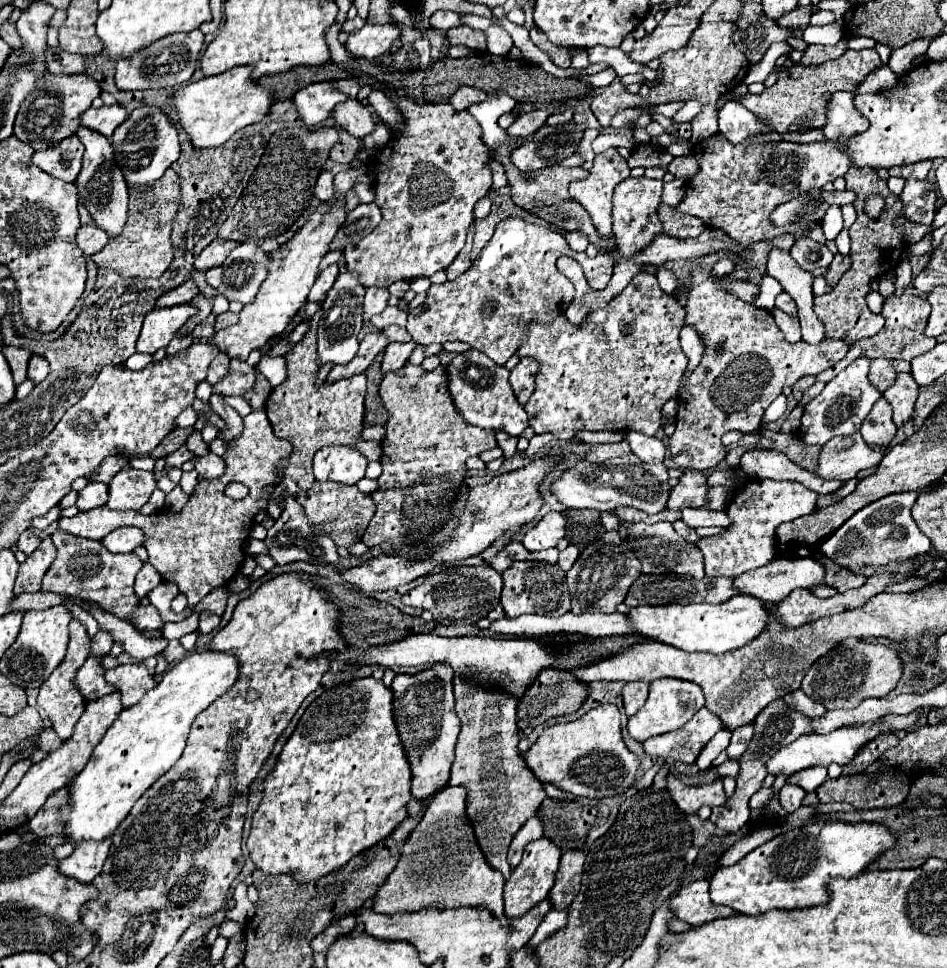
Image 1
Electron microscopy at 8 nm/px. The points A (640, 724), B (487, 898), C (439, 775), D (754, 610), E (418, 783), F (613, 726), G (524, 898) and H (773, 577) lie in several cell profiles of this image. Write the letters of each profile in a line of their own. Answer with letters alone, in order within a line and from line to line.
A
B
C E
D
F
G
H

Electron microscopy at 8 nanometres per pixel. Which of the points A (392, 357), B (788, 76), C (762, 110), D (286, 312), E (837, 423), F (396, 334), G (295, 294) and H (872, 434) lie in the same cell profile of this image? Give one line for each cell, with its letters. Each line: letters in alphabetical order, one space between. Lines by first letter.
A
B C
D G
E
F
H

